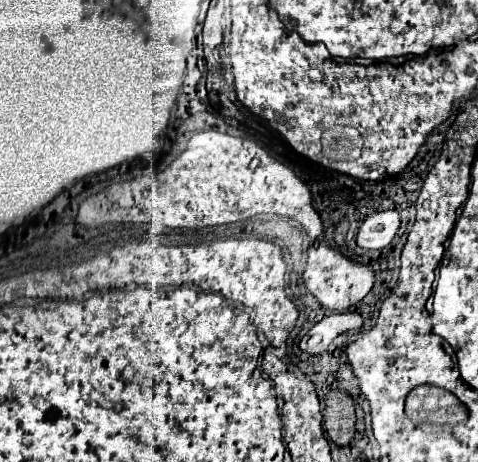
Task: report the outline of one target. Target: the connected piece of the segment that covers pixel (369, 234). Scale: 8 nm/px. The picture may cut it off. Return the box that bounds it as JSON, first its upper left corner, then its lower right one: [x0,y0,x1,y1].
[356,210,400,250]

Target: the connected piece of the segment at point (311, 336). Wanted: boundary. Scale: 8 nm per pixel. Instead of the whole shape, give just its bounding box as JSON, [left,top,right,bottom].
[300,310,362,354]

